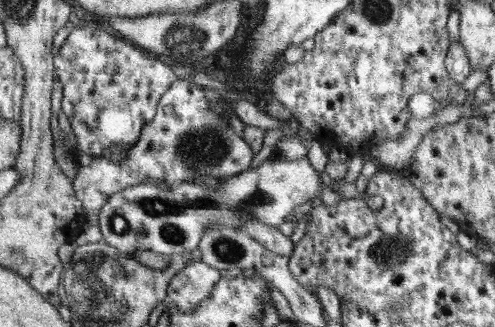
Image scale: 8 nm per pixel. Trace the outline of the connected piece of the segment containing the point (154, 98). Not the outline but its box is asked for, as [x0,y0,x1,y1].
[54,17,178,160]

